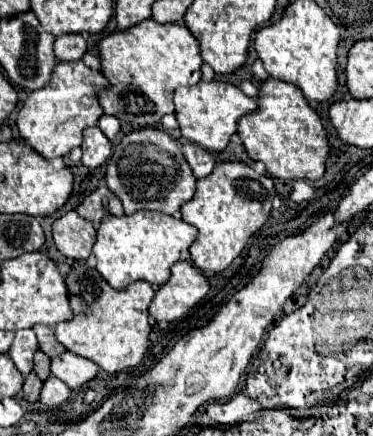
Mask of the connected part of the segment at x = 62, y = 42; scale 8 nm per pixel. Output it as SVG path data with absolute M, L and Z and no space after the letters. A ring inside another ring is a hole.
M63 34L55 38L55 56L57 60L81 60L81 56L87 50L85 38L81 34Z

